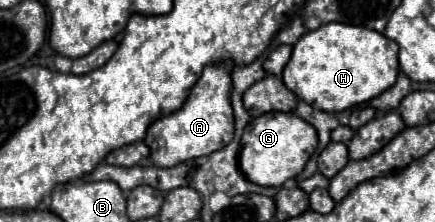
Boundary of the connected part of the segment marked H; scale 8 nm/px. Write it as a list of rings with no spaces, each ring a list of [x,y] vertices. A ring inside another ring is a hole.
[[[329,22],[297,40],[291,60],[283,70],[283,82],[309,106],[323,112],[341,112],[379,96],[395,84],[399,74],[397,52],[399,46],[381,32],[365,26]]]

